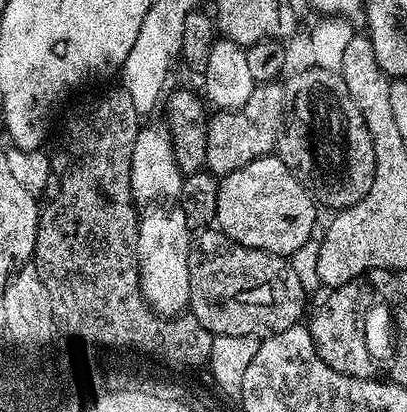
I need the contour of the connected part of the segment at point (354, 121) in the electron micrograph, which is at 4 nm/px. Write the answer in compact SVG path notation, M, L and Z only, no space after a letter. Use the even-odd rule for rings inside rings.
M311 65L309 69L292 75L290 83L285 83L284 89L288 101L286 112L282 115L282 128L278 131L276 157L314 195L315 203L323 207L331 206L331 211L334 212L347 210L360 200L364 200L364 196L368 196L368 188L372 188L376 168L376 152L372 136L364 124L360 108L356 108L348 92L348 84L344 84L341 73L336 70L321 70L316 65Z

